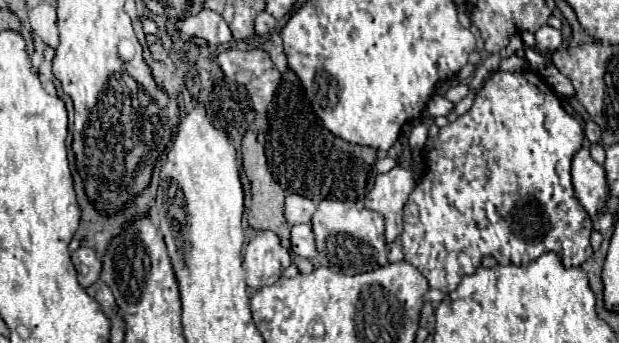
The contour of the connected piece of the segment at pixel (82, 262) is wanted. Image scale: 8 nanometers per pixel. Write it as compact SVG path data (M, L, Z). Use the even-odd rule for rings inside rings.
M78 248L74 254L72 254L72 262L76 266L76 272L78 272L78 282L82 288L88 288L90 284L94 284L98 278L100 278L100 272L102 272L102 262L100 258L96 256L96 252L92 248Z

